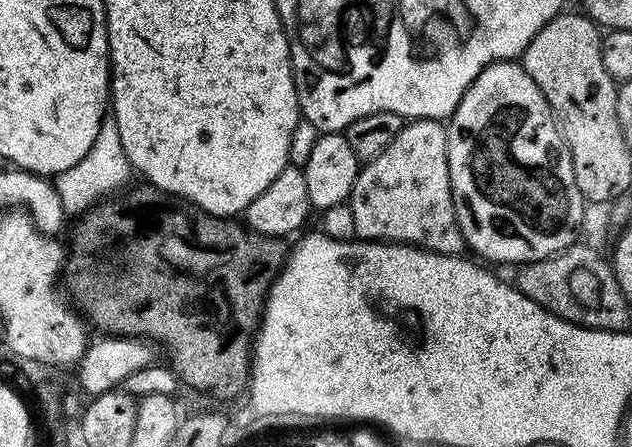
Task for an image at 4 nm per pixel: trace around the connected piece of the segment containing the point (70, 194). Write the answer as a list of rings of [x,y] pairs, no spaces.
[[[107,116],[104,117],[101,128],[97,128],[97,138],[93,140],[89,152],[85,152],[85,156],[81,156],[81,160],[77,160],[73,168],[54,175],[53,189],[61,200],[64,215],[82,216],[100,200],[122,191],[132,181],[131,177],[133,177],[131,162],[125,156],[121,132],[117,132],[117,120],[114,116]]]

